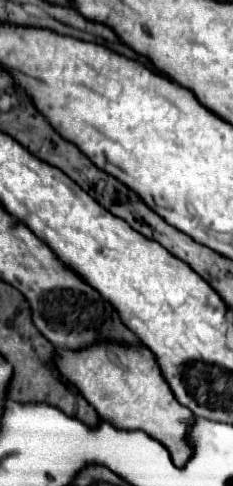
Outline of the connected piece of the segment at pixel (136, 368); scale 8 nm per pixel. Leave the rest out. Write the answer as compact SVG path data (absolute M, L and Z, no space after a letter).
M95 343L93 347L77 351L57 349L55 365L61 375L65 375L95 407L101 419L121 429L145 431L167 447L177 467L187 463L187 459L191 457L191 447L185 441L185 425L193 419L193 413L173 397L153 353L147 347Z

